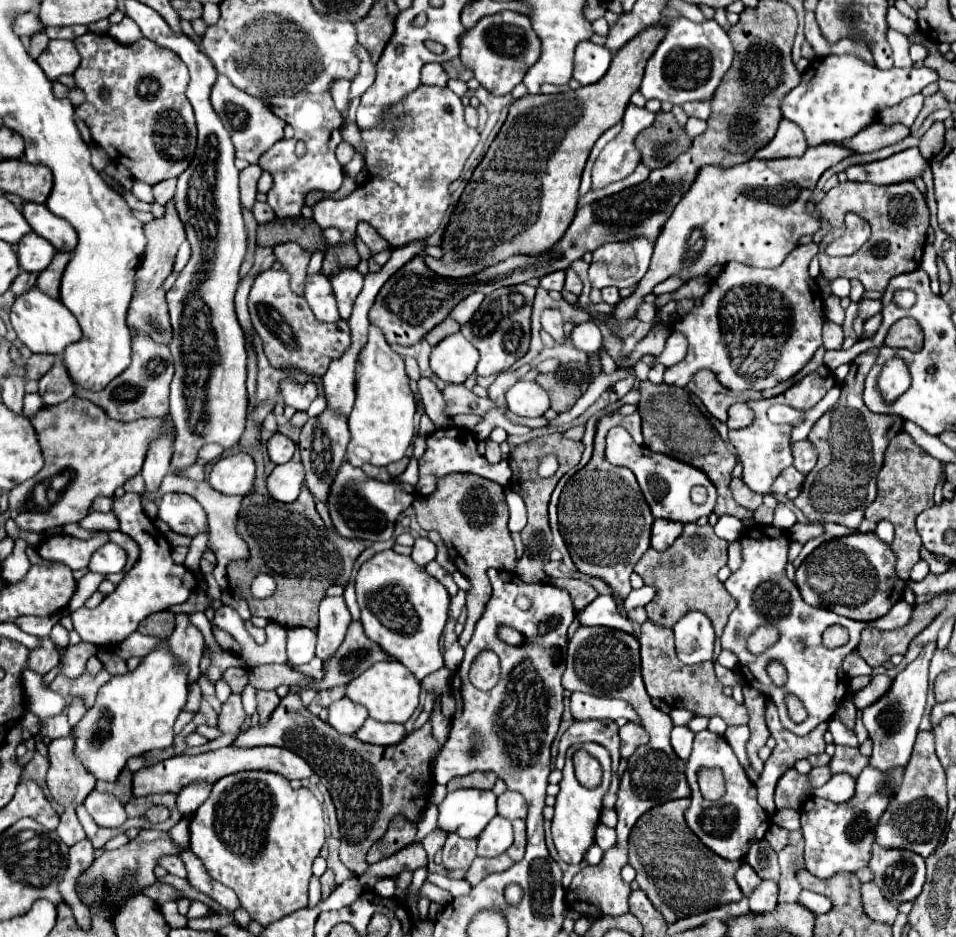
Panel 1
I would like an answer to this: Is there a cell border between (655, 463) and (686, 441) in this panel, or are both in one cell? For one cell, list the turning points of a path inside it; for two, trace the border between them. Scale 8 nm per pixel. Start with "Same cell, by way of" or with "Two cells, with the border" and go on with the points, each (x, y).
Two cells, with the border (644, 445), (654, 452), (667, 454), (705, 472), (714, 483), (718, 493), (713, 512)

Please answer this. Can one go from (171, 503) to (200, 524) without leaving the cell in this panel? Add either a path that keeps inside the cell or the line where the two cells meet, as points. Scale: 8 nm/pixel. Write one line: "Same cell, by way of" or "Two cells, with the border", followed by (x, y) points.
Same cell, by way of (180, 510)

